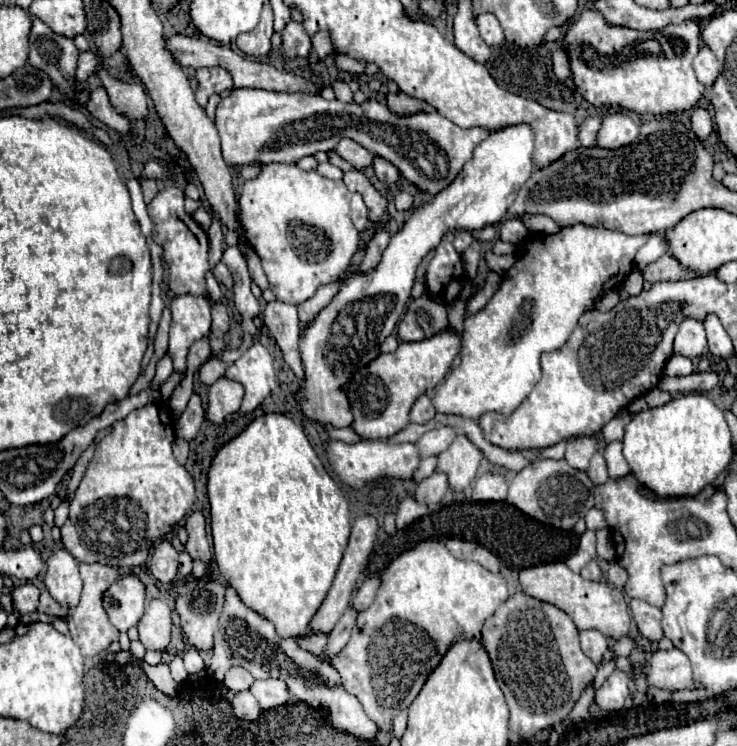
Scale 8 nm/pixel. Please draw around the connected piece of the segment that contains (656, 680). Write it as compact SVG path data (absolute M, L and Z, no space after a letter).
M678 648L654 652L644 666L644 676L650 686L664 690L690 688L694 682L688 656L684 656Z

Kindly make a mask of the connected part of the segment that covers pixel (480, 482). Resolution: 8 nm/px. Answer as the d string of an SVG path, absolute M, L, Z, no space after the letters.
M486 472L476 480L472 498L478 502L484 502L484 500L500 502L500 500L506 500L506 490L508 490L508 482L502 472Z

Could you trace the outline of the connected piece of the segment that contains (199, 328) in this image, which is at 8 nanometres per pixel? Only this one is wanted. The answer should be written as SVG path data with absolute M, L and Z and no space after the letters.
M178 296L170 304L172 326L170 326L170 346L168 354L174 360L178 372L186 372L188 348L208 334L212 316L210 304L204 296Z

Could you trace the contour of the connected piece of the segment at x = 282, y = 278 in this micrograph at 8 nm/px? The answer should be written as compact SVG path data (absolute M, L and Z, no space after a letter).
M266 164L258 178L244 182L238 198L240 224L244 228L248 244L262 260L262 268L268 276L270 290L280 302L300 304L314 296L318 286L338 282L350 266L354 254L360 248L360 232L350 220L350 192L342 180L328 180L316 170L304 172L292 164Z

